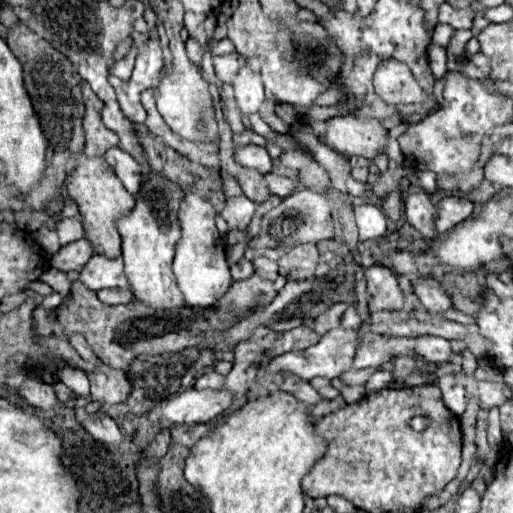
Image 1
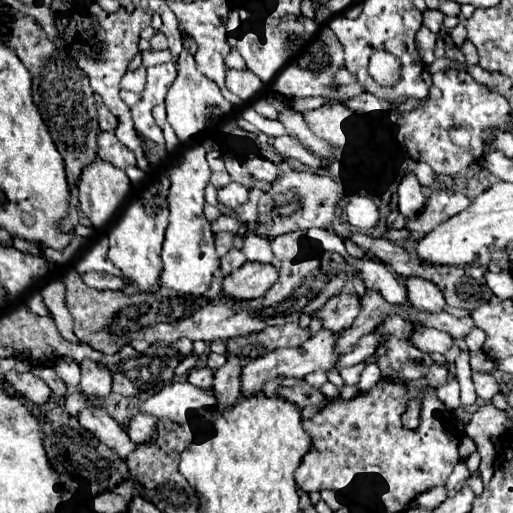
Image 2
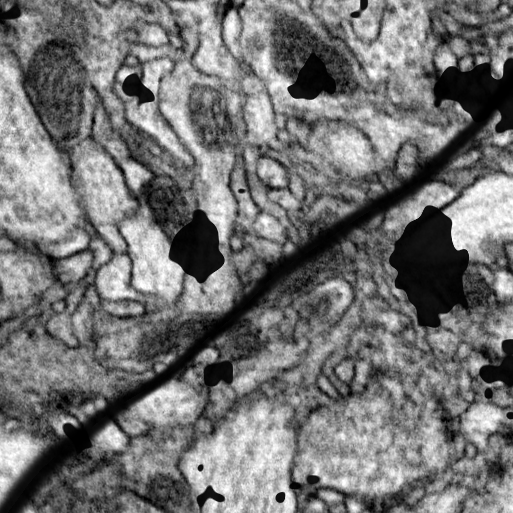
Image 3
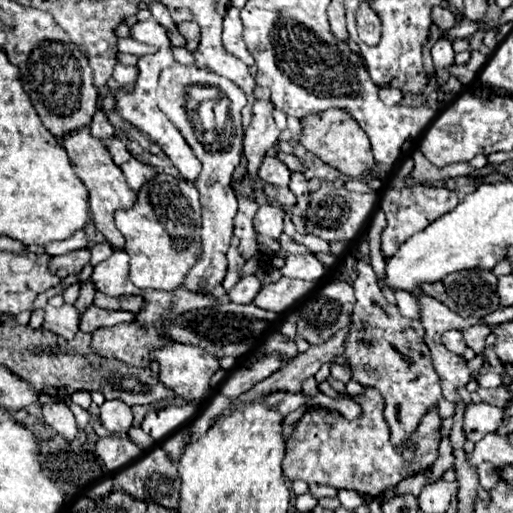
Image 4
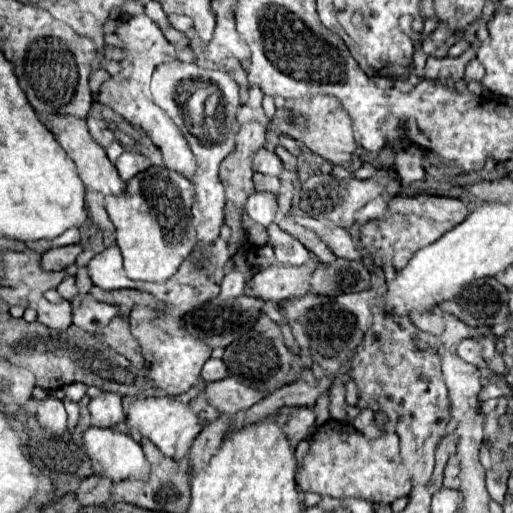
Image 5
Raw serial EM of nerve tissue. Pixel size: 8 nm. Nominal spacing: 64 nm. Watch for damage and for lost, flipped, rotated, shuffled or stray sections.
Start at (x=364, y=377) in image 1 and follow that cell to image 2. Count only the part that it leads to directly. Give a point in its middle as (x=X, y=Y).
(x=350, y=375)

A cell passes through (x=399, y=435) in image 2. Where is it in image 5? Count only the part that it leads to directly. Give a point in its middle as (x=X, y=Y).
(x=341, y=464)

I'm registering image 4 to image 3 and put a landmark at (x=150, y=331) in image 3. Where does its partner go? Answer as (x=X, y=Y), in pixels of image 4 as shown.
(x=146, y=324)

